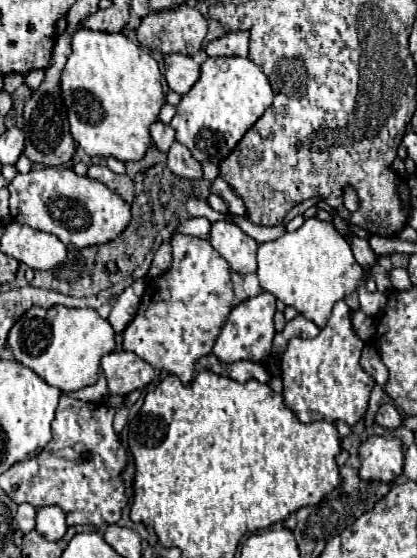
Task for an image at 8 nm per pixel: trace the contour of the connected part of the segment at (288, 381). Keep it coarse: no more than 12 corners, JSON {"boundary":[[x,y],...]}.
{"boundary":[[343,300],[279,358],[301,422],[365,414],[375,380]]}

